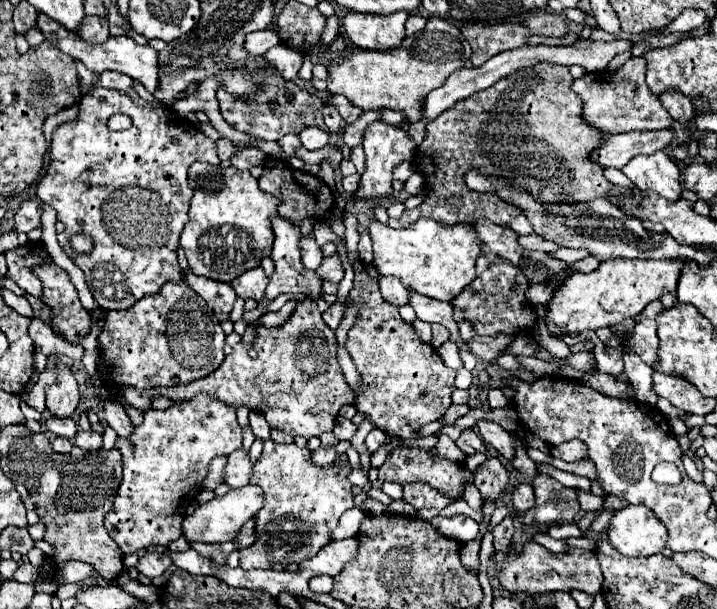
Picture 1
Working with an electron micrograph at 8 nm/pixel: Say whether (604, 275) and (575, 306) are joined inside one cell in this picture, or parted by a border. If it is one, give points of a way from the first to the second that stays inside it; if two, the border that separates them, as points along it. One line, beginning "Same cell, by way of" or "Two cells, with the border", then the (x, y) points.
Same cell, by way of (594, 293)

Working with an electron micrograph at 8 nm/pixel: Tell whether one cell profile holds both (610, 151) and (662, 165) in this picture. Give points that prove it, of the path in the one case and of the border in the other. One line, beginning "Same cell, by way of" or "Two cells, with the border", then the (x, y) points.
Two cells, with the border (622, 170), (626, 166), (626, 163), (628, 163), (630, 159), (636, 157), (636, 155), (652, 155), (652, 153), (656, 153), (656, 151), (668, 151)

